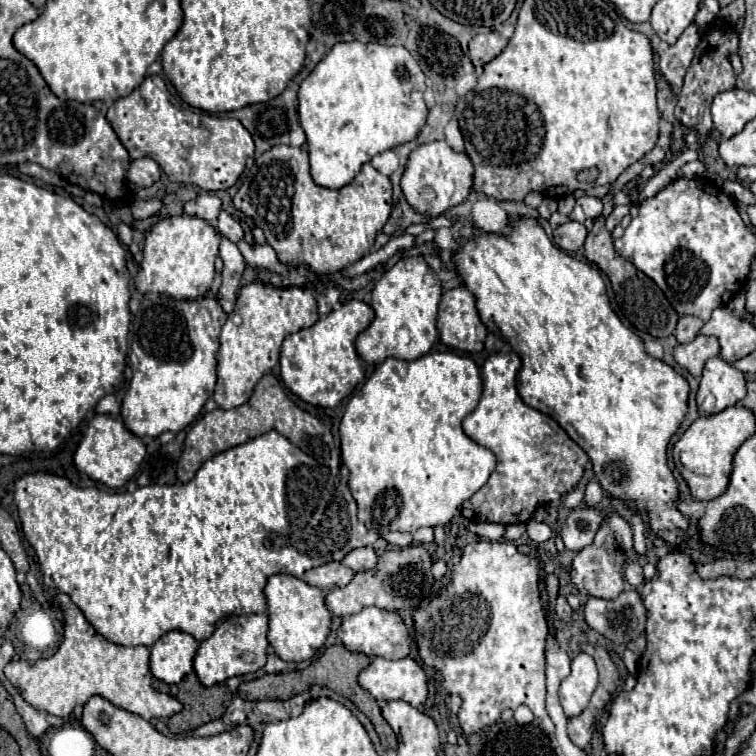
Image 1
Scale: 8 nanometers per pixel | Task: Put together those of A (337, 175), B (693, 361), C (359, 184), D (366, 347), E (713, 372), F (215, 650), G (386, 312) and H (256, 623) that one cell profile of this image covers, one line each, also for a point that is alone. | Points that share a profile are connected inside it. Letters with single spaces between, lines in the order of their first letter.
A
B
C
D G
E
F H

